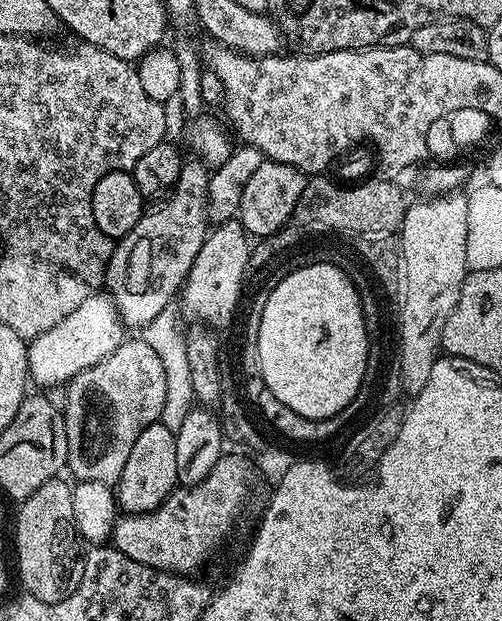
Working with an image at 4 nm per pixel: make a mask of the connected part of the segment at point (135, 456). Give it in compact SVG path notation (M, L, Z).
M162 424L151 425L138 435L130 450L130 459L114 486L119 508L124 513L152 513L177 488L175 471L175 432Z

